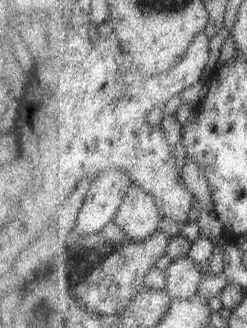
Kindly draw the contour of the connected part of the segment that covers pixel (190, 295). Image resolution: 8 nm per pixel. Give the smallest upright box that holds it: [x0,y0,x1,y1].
[165,257,202,302]

